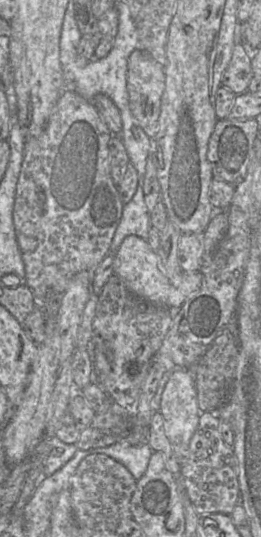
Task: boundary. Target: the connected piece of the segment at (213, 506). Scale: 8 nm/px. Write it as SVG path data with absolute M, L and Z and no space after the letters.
M201 412L198 427L191 438L187 459L181 464L181 479L185 492L199 514L230 515L240 499L239 465L232 447L222 439L220 419L210 412Z

